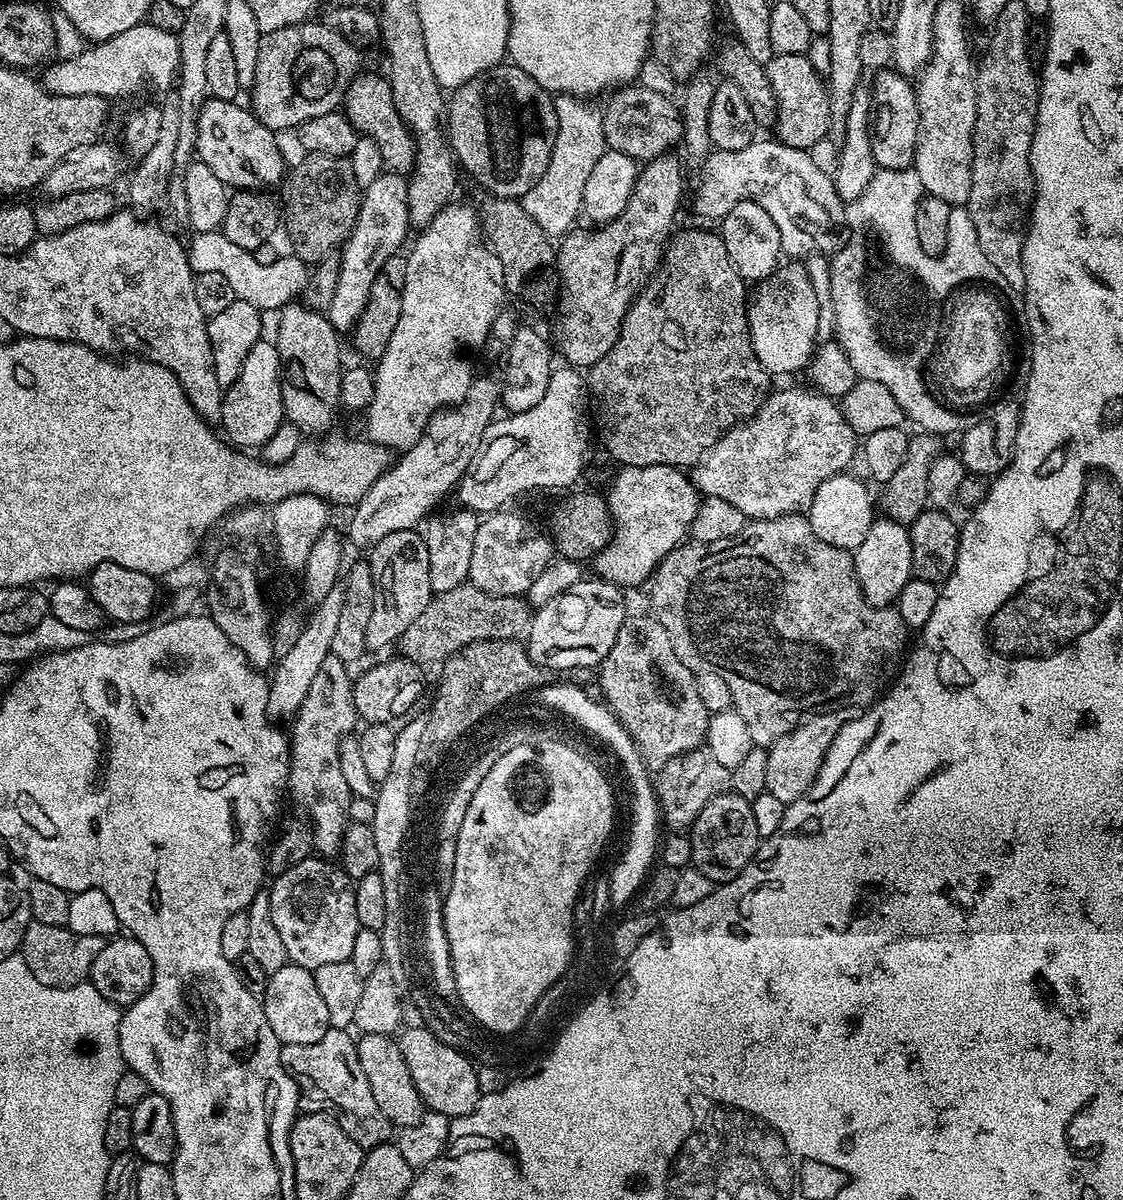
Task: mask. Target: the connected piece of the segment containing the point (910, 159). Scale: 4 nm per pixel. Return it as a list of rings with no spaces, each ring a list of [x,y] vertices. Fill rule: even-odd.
[[[891,67],[884,68],[870,83],[872,118],[870,142],[877,169],[902,170],[912,168],[916,159],[916,144],[920,140],[920,115],[913,81]]]

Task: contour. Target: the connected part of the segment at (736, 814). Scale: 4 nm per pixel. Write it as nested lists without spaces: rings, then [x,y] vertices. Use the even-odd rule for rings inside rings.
[[[731,790],[721,796],[710,798],[710,802],[702,806],[702,814],[698,814],[690,835],[692,837],[691,867],[706,874],[706,878],[710,878],[716,886],[735,878],[756,857],[756,849],[762,843],[758,826],[754,822],[752,801],[742,798]]]

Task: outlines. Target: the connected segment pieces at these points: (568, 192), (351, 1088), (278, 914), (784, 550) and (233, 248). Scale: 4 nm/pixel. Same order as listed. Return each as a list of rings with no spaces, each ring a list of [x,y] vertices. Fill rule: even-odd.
[[[578,96],[555,97],[558,114],[558,134],[554,138],[554,154],[550,158],[550,166],[546,166],[546,174],[538,178],[538,182],[522,197],[526,214],[542,226],[542,230],[550,238],[560,238],[573,231],[572,224],[582,216],[584,203],[582,194],[586,190],[586,182],[593,172],[598,158],[606,150],[603,134],[603,111],[595,108],[595,103]]]
[[[329,1027],[328,1032],[313,1044],[285,1044],[280,1050],[280,1065],[296,1077],[301,1093],[306,1094],[307,1103],[308,1100],[312,1103],[309,1105],[331,1112],[340,1121],[342,1130],[346,1130],[360,1148],[367,1150],[389,1139],[390,1125],[386,1114],[378,1110],[378,1102],[374,1102],[366,1074],[362,1074],[352,1034],[342,1028]]]
[[[309,854],[302,862],[298,862],[293,868],[287,868],[285,872],[279,873],[275,877],[272,888],[267,889],[268,897],[270,898],[270,918],[274,918],[274,926],[278,929],[278,935],[282,938],[282,943],[286,946],[286,954],[289,961],[298,966],[309,970],[315,970],[318,966],[326,966],[330,962],[342,962],[350,958],[350,950],[354,950],[354,934],[358,934],[361,928],[358,922],[358,914],[354,910],[354,884],[348,879],[344,869],[337,866],[335,863],[329,862],[327,859],[321,858],[316,854]]]
[[[804,514],[779,516],[769,520],[749,519],[734,538],[722,538],[722,542],[710,542],[707,546],[697,547],[695,543],[685,542],[670,554],[666,554],[664,561],[656,567],[650,581],[651,588],[654,610],[652,612],[655,620],[665,628],[666,634],[669,635],[670,643],[674,646],[674,653],[678,654],[678,658],[692,672],[718,674],[718,678],[726,682],[730,690],[732,708],[738,714],[742,714],[742,722],[750,726],[750,738],[756,746],[770,746],[778,738],[790,734],[790,730],[796,728],[805,714],[812,714],[832,705],[837,708],[857,710],[874,705],[881,699],[886,686],[891,685],[897,675],[902,664],[902,657],[906,652],[906,645],[910,640],[910,629],[902,622],[896,607],[876,608],[870,602],[866,602],[854,570],[852,552],[847,548],[830,546],[830,542],[822,542],[822,538],[814,534],[807,515]]]
[[[222,230],[195,233],[186,251],[193,275],[220,273],[222,278],[233,287],[237,299],[249,302],[261,312],[277,311],[297,299],[307,289],[310,270],[303,260],[294,254],[278,256],[272,263],[258,262],[255,253],[235,245],[226,238]]]

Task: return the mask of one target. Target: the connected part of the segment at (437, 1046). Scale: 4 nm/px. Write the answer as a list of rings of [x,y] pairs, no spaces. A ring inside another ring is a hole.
[[[423,1026],[415,1027],[405,1027],[399,1033],[401,1036],[398,1036],[398,1043],[402,1058],[406,1062],[406,1070],[410,1070],[410,1078],[414,1078],[414,1086],[425,1109],[449,1118],[470,1114],[481,1098],[476,1077],[477,1065],[463,1052],[446,1046],[446,1042],[438,1042],[438,1038],[430,1034],[430,1030]]]

